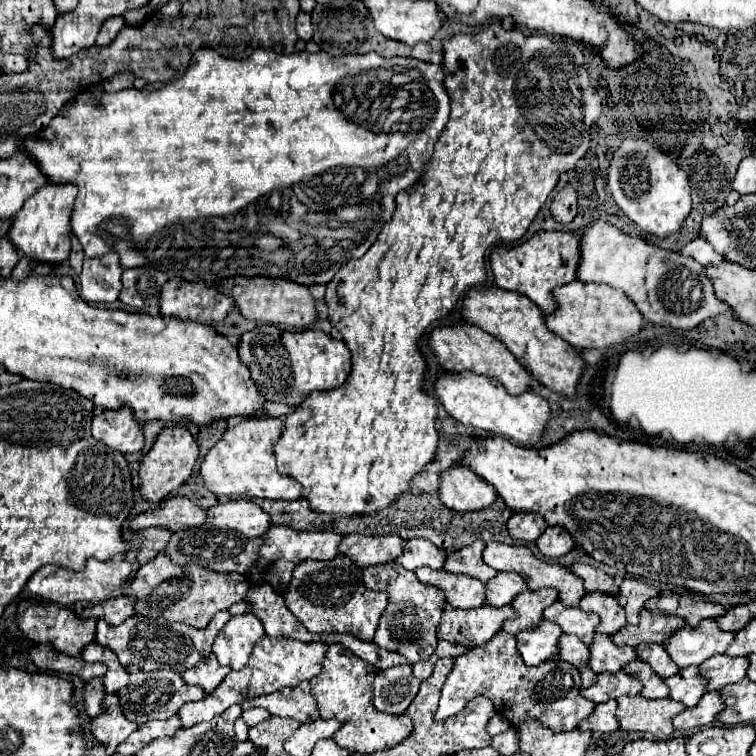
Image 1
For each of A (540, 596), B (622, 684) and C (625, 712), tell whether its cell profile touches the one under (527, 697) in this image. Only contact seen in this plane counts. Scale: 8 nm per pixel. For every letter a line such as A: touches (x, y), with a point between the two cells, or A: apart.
A: touches (508, 632)
B: touches (585, 697)
C: apart

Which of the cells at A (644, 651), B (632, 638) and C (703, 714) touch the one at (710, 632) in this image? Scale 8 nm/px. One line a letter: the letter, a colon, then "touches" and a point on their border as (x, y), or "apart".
A: touches (670, 656)
B: touches (674, 634)
C: apart

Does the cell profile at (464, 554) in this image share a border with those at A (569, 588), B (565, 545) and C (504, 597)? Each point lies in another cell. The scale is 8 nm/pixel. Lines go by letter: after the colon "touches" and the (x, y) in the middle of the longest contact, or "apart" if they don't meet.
A: touches (486, 562)
B: apart
C: touches (492, 578)

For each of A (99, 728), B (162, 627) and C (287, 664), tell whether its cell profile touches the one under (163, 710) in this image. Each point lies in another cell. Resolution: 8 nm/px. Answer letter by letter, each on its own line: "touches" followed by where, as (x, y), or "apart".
A: touches (123, 711)
B: touches (156, 669)
C: touches (190, 701)

